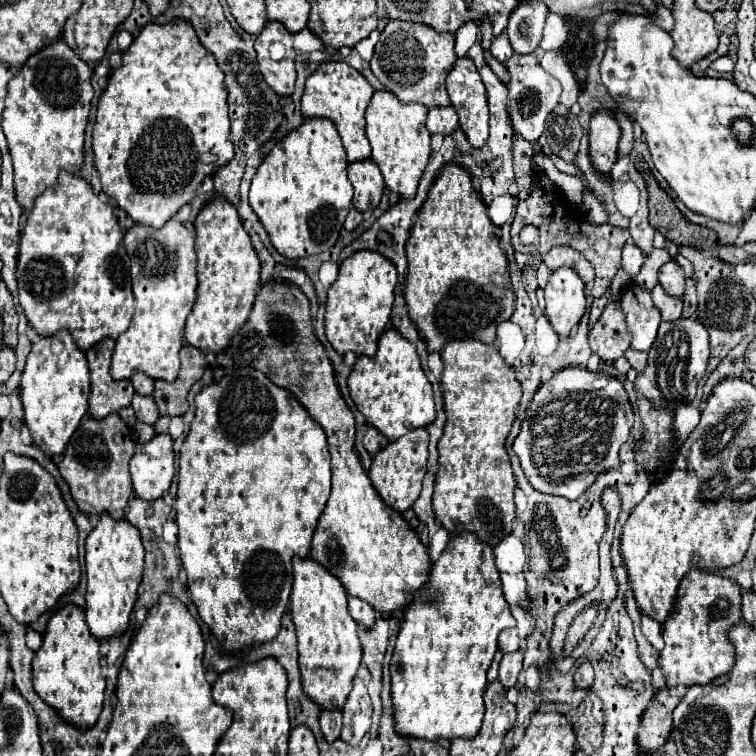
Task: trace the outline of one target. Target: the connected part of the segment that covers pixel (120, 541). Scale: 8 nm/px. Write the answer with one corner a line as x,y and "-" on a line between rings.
102,512
96,528
86,538
86,622
96,640
122,634
128,628
128,616
138,596
138,584
142,580
144,548
138,530
130,522
114,520

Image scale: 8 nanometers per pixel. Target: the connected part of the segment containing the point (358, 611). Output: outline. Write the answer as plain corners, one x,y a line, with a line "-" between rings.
348,598
348,610
350,610
352,618
358,624
362,624
364,628
374,626
374,622
376,622
376,610
368,602
364,602
360,598

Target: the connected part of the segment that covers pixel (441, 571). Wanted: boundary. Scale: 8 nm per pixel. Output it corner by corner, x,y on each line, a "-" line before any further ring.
463,532
451,536
448,548
434,562
430,580
408,606
402,628
396,640
394,656
390,662
392,674
392,702
396,730
410,738
472,738
478,734
484,716
484,690
486,670
498,650
498,634
514,626
510,606
502,592
500,572
496,568
492,546
482,542
475,534

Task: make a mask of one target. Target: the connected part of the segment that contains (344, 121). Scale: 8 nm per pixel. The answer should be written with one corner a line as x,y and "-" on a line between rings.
322,62
306,80
302,94
302,114
308,118
330,118
342,138
348,162
370,158
370,142
364,132
364,110
370,104
374,88
346,62

